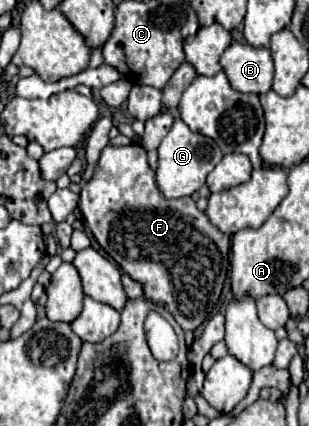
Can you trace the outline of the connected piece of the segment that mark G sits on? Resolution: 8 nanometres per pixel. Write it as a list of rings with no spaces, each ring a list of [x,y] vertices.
[[[175,119],[171,131],[159,145],[159,165],[157,165],[157,185],[161,193],[167,199],[177,199],[177,197],[189,197],[191,193],[199,191],[201,185],[205,183],[205,177],[213,167],[221,161],[223,153],[211,141],[211,137],[203,137],[201,133],[191,133],[189,127],[181,121]]]

